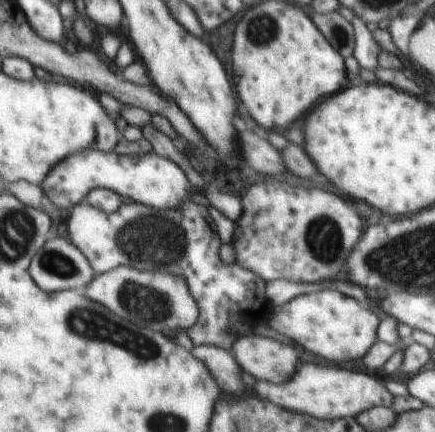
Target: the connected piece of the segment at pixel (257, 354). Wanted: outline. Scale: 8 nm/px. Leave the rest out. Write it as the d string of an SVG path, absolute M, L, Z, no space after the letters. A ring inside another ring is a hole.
M254 333L241 334L231 344L231 350L244 372L268 383L286 382L299 365L296 348Z

